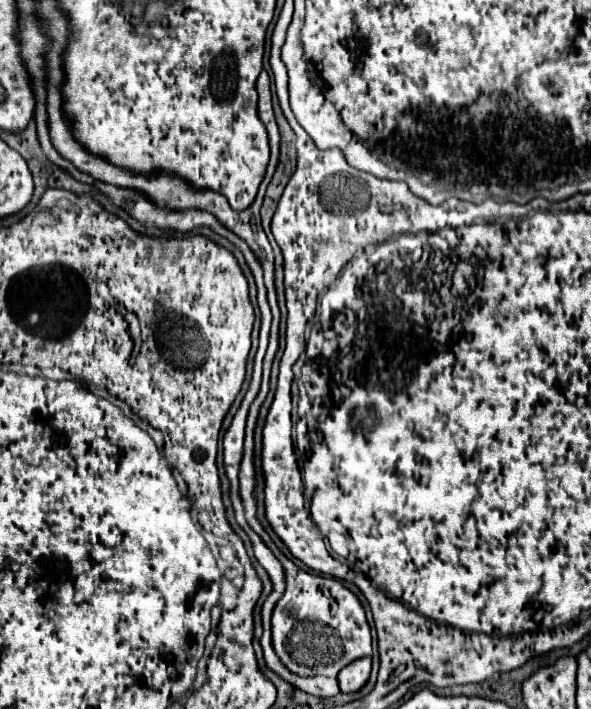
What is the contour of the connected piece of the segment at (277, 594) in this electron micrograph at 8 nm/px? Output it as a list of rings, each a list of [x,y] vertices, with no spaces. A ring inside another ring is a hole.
[[[249,523],[245,525],[245,533],[251,537],[253,541],[253,549],[255,549],[255,557],[257,561],[267,569],[271,581],[273,581],[273,593],[267,597],[267,601],[263,603],[263,623],[271,623],[271,615],[273,615],[273,609],[277,605],[277,601],[283,597],[285,593],[285,569],[281,565],[281,561],[271,553],[271,549],[263,543],[263,539],[249,527]]]

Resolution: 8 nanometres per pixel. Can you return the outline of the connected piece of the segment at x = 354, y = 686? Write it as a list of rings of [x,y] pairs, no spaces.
[[[371,657],[357,659],[355,663],[349,663],[337,677],[341,691],[343,693],[359,691],[369,681],[369,673],[371,673]]]

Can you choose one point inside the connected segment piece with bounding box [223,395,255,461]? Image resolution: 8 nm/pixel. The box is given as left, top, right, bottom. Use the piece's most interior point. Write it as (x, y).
(233, 442)

